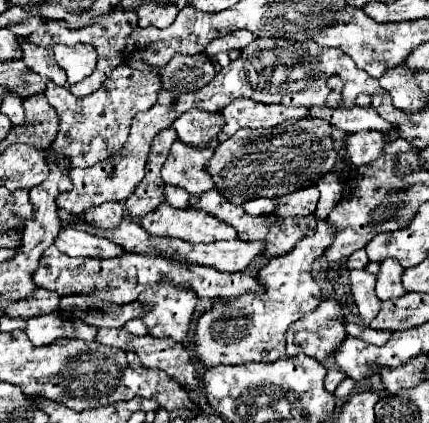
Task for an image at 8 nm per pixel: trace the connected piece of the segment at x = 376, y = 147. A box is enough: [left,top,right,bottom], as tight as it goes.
[347,130,389,166]

